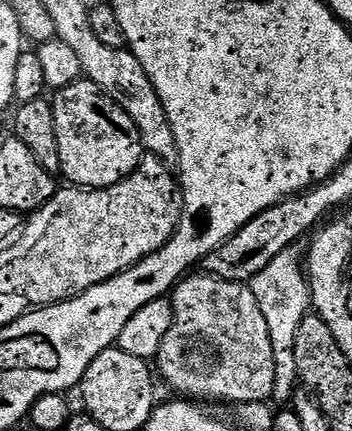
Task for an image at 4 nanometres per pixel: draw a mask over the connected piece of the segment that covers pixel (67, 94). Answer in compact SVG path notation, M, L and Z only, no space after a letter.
M82 78L52 97L54 134L58 140L60 175L78 188L110 188L126 180L146 155L135 122L95 82Z

